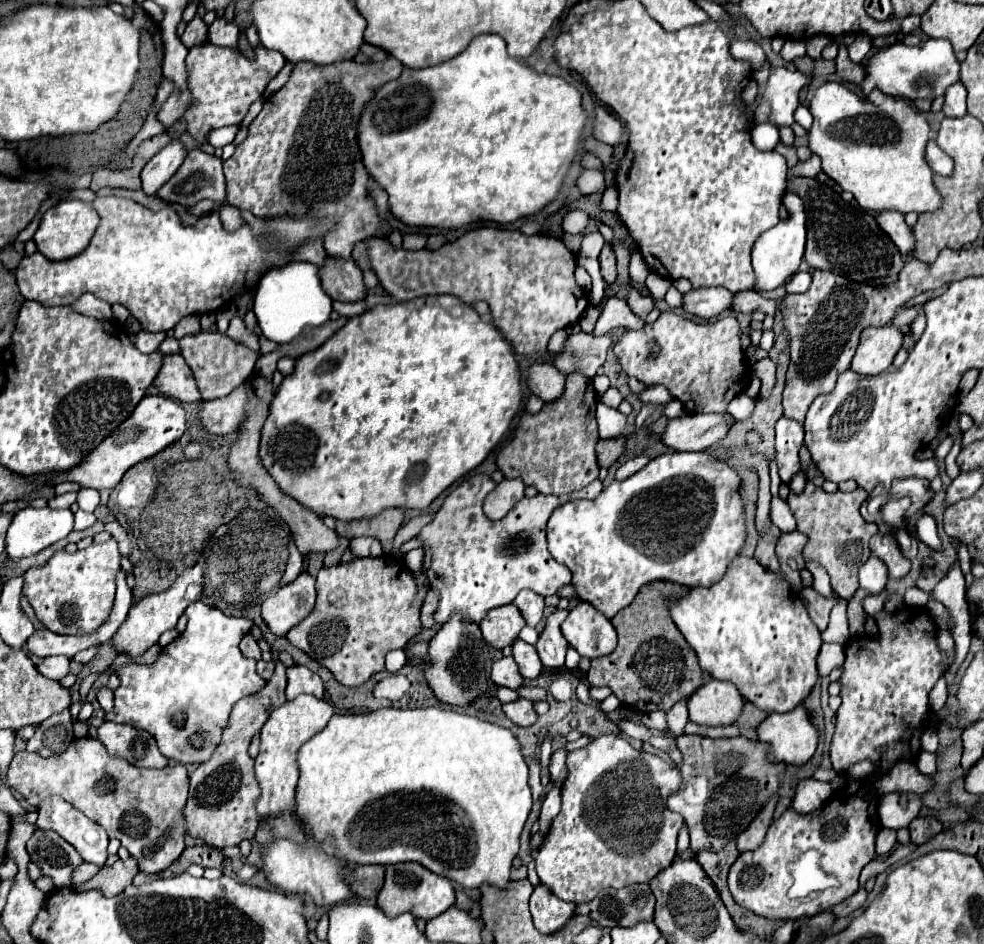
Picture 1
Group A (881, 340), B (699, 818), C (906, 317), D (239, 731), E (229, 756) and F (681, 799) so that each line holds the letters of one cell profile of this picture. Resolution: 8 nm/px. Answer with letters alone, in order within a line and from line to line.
A
B F
C
D E

